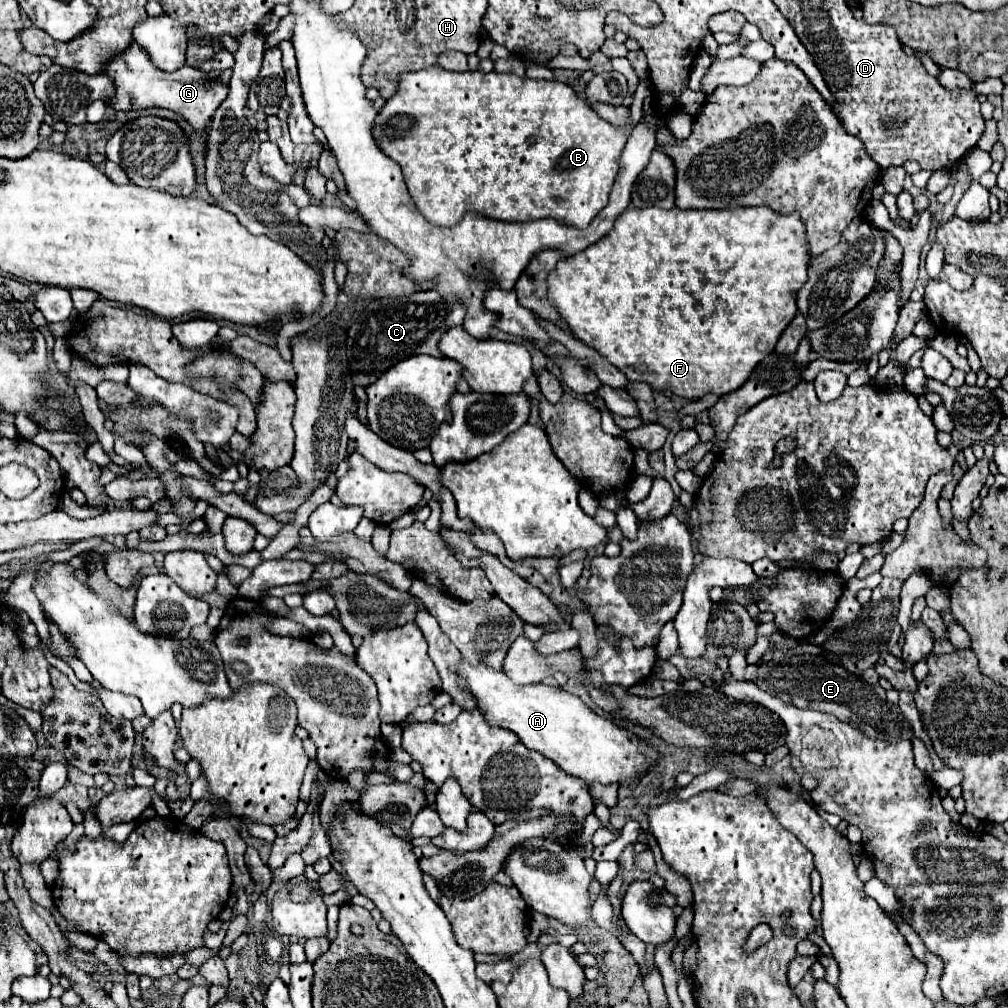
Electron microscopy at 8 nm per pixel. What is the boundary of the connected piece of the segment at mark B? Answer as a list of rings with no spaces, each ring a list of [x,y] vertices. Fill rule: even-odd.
[[[432,65],[432,67],[416,71],[416,73],[402,73],[400,75],[400,83],[398,83],[398,89],[396,89],[394,97],[390,97],[386,101],[386,105],[378,111],[378,115],[374,119],[374,127],[372,127],[374,141],[390,159],[394,159],[402,167],[410,197],[414,199],[418,211],[434,225],[454,225],[464,217],[464,213],[474,211],[482,217],[507,222],[528,222],[534,221],[534,219],[542,219],[542,217],[552,217],[562,225],[584,229],[606,207],[608,195],[612,191],[612,185],[614,185],[614,179],[616,179],[616,173],[618,173],[618,161],[620,161],[622,147],[626,145],[630,129],[633,129],[634,125],[643,116],[643,100],[653,93],[649,79],[640,81],[630,107],[630,127],[618,129],[618,127],[610,125],[608,121],[604,121],[602,117],[598,117],[598,113],[582,97],[578,97],[570,85],[566,85],[562,81],[538,81],[538,79],[518,77],[518,75],[512,75],[512,73],[504,75],[504,73],[496,73],[496,71],[492,71],[492,73],[480,73],[480,71],[454,73],[454,71],[446,71],[438,65]]]

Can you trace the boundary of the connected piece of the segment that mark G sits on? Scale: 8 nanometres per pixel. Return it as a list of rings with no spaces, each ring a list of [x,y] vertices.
[[[132,41],[122,55],[116,55],[110,59],[110,63],[104,69],[104,75],[108,75],[114,83],[116,91],[114,91],[114,97],[108,101],[108,105],[112,105],[116,111],[164,107],[182,115],[200,137],[204,137],[208,123],[212,121],[216,109],[228,95],[228,87],[220,81],[218,81],[218,93],[210,93],[214,81],[220,77],[218,71],[204,73],[200,69],[192,69],[184,65],[174,73],[166,73],[152,63],[150,55],[142,47],[138,47],[136,41]]]

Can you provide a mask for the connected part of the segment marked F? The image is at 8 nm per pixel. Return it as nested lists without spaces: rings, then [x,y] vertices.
[[[628,207],[616,221],[608,235],[598,243],[586,247],[584,251],[564,257],[556,263],[556,269],[548,275],[550,299],[562,311],[562,317],[570,325],[570,331],[588,347],[596,349],[606,357],[614,367],[618,367],[630,381],[644,381],[652,389],[672,391],[678,397],[700,399],[706,393],[726,395],[736,391],[746,383],[754,367],[774,351],[776,341],[782,331],[796,317],[796,293],[806,283],[808,263],[810,263],[810,245],[806,243],[806,227],[800,221],[798,213],[780,215],[770,207],[738,207],[738,209],[660,209],[660,207]]]

